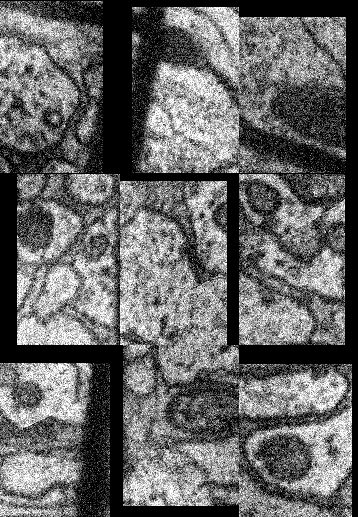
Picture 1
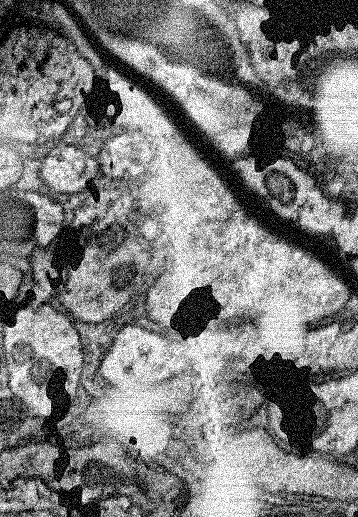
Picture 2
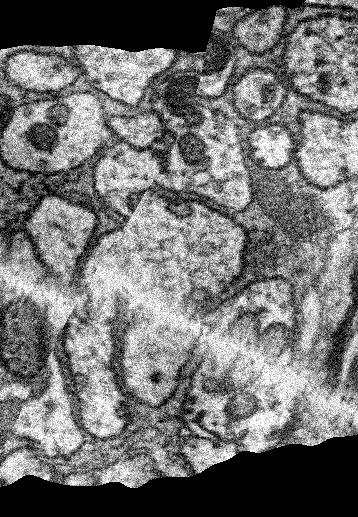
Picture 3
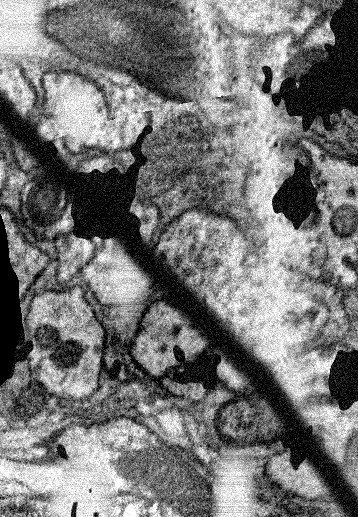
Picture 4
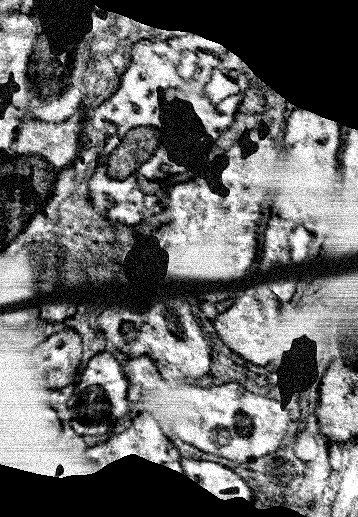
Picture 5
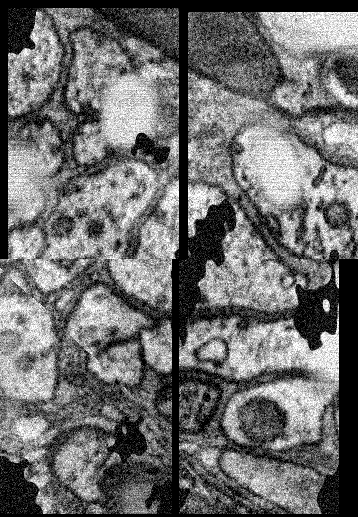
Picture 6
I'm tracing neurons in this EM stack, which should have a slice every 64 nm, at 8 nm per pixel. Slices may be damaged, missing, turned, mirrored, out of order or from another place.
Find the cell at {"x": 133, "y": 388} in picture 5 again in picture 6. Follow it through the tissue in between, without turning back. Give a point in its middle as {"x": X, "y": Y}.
{"x": 26, "y": 243}

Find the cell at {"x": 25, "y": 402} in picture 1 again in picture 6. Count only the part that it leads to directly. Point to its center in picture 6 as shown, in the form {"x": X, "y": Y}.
{"x": 22, "y": 355}

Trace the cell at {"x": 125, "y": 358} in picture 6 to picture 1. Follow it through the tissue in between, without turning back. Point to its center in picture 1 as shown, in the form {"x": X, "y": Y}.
{"x": 139, "y": 377}

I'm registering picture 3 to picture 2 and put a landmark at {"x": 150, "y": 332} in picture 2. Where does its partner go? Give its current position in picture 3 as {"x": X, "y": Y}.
{"x": 85, "y": 239}

